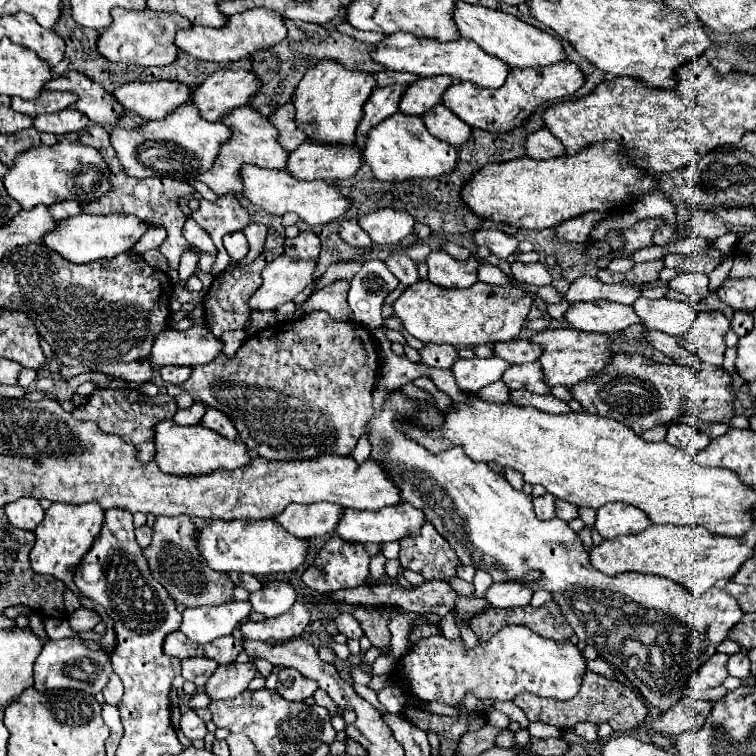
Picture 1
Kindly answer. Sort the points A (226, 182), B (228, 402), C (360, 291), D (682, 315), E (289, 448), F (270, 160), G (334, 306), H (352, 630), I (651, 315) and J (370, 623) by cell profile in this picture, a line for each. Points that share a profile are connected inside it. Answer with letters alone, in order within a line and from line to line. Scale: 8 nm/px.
A F
B E
C
D I
G
H
J

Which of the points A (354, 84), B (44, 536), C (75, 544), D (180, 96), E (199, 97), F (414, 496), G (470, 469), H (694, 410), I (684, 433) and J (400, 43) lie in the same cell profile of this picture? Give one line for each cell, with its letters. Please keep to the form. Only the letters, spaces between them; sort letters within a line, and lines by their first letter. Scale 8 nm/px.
A
B C
D
E
F G
H
I
J

